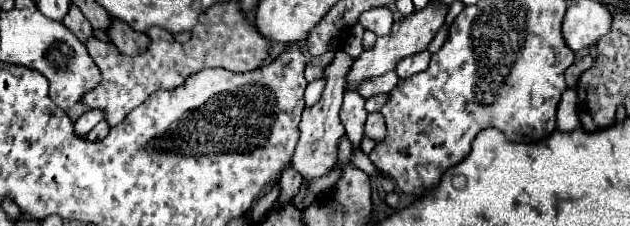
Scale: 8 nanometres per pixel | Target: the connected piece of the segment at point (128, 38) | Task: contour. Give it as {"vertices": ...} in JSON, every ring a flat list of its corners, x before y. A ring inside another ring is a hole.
{"vertices":[[111,17,111,25,107,29,107,35,111,39,111,43,127,55,135,55,135,53,143,53,143,49,147,49,147,37,145,33,139,33,135,29,131,29,127,23,123,23,117,17]]}

